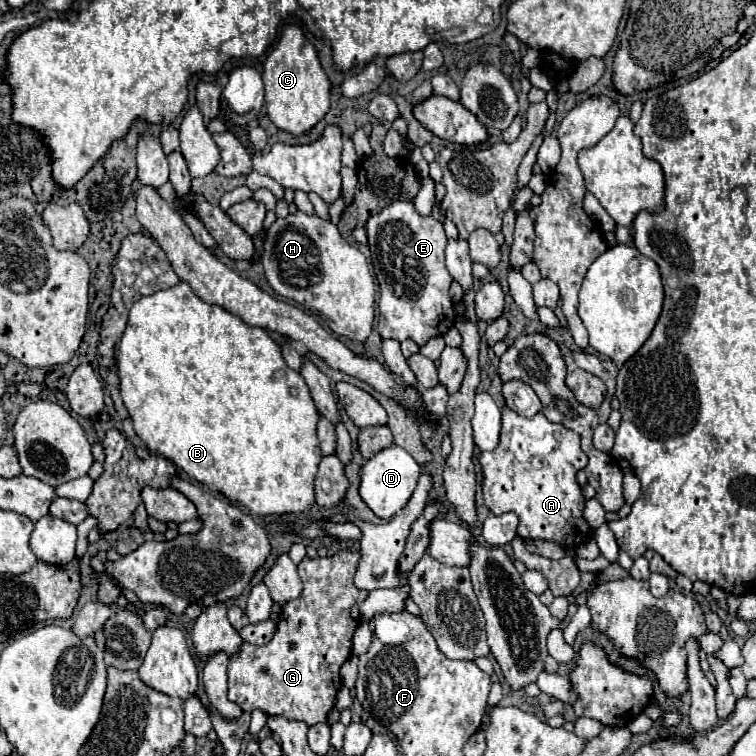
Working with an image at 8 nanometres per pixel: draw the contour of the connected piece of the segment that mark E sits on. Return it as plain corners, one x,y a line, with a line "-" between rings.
398,200
374,214
368,224
368,246
380,282
378,332
384,340
414,340
424,346
434,336
444,336
456,322
456,308
450,296
452,276
444,264
446,234
442,222
420,216
412,202

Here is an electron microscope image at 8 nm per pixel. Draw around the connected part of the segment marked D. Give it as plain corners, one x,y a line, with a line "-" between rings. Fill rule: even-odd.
390,446
380,450
376,456
372,456
362,468
360,468
360,488
358,494
366,502
366,506
378,516
378,518
392,518
398,510
406,506
410,500
416,482
420,478
420,466
418,462
400,446

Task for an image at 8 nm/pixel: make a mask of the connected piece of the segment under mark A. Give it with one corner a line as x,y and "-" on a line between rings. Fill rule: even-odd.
502,408
502,432
496,450
480,452
482,466
482,494
484,504
492,514
514,512
520,518
518,536
522,540
548,540
562,544
562,548
580,548
590,538
590,524
584,518
584,496
576,482
576,472
588,464
588,456
580,448
580,436
562,424
552,424
542,412
532,418
518,416
510,408

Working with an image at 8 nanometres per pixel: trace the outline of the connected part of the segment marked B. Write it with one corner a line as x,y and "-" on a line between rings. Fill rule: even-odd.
178,282
172,288
158,290
150,296
140,298
128,316
126,330
118,344
118,356
116,356
118,376
120,376
120,396
122,402
134,422
136,434
142,438
142,442
148,446
148,450
162,454
164,458
172,460
180,470
184,470
190,478
202,482
210,490
222,492
232,502
238,502
246,506
252,514
284,514
284,512
304,512
314,504
314,476
318,470
318,462
322,458
318,438
316,438
316,422
318,422
318,410
310,398
308,386
304,378
290,370
280,354
278,344
256,326
246,324
236,314
230,314
228,310
206,304
202,298
198,298
192,288
186,282
-
296,388
298,394
290,394
290,390

